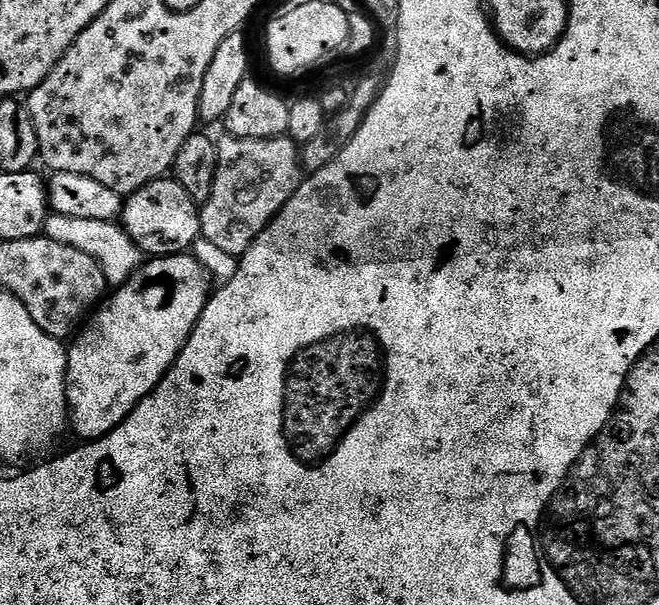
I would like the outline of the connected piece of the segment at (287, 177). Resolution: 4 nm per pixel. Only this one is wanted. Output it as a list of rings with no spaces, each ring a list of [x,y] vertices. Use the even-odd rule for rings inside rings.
[[[225,135],[218,144],[212,196],[200,210],[201,237],[237,258],[260,237],[301,186],[302,152],[287,135],[272,140]]]

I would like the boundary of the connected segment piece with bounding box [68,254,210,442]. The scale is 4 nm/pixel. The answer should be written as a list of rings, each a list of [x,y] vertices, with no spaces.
[[[195,255],[157,256],[149,259],[147,262],[141,263],[138,271],[124,284],[119,285],[119,287],[101,303],[100,307],[92,313],[84,327],[76,333],[68,348],[68,414],[70,417],[71,431],[76,431],[77,434],[81,436],[79,438],[81,441],[97,440],[113,432],[114,429],[139,406],[140,402],[146,399],[146,397],[162,383],[166,373],[171,370],[174,366],[174,362],[182,354],[182,350],[185,346],[187,346],[190,334],[196,329],[196,323],[202,318],[204,307],[206,307],[210,299],[210,288],[208,292],[208,284],[210,285],[210,277],[208,273],[205,272],[204,267],[201,266],[199,260],[196,259]]]

